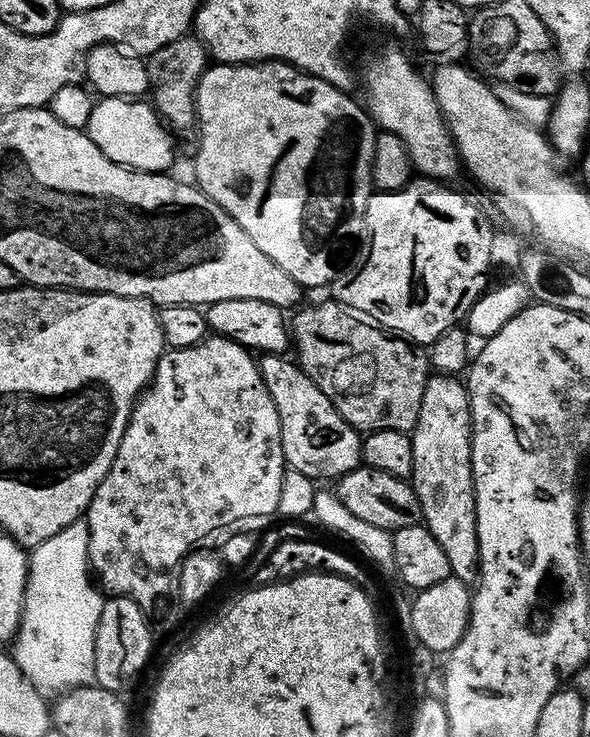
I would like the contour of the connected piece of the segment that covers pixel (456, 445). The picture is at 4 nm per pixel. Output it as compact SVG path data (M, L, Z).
M432 374L422 390L422 410L418 410L416 425L411 430L414 446L414 470L410 483L420 503L420 515L424 527L434 534L450 562L452 575L465 582L477 579L480 551L478 550L478 526L476 525L476 495L472 477L472 411L470 398L463 379L452 374Z

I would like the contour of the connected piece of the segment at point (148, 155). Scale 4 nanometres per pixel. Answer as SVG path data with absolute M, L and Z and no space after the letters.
M106 96L97 99L92 106L90 122L86 129L88 137L114 162L137 172L167 173L172 164L174 136L160 119L160 113L151 103L140 98L128 99L123 96Z

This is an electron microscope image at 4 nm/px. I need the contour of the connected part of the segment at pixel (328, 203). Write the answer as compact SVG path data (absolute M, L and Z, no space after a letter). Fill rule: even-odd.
M216 62L205 67L204 74L196 87L196 116L200 119L200 138L196 148L196 177L195 183L200 191L209 198L250 238L254 238L254 246L262 250L267 258L273 260L304 290L331 285L340 269L344 267L353 251L354 245L361 239L364 230L364 215L366 202L372 197L374 185L372 182L372 163L374 162L374 142L376 141L377 125L371 115L363 107L360 108L348 97L349 93L342 88L336 88L330 82L318 78L309 72L303 72L293 64L283 62L253 62L251 64L226 64Z

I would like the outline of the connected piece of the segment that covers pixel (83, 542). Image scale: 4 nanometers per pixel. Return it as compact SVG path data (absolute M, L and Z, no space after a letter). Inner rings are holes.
M83 519L75 520L70 526L66 526L62 530L58 530L58 534L54 534L54 538L46 538L46 542L35 545L31 549L30 559L28 562L28 580L24 584L24 608L20 611L20 627L14 633L14 643L16 645L10 648L10 655L16 661L16 665L22 670L22 674L30 681L41 694L49 694L48 692L63 693L65 690L71 690L87 685L89 681L96 675L94 670L94 638L96 637L96 627L98 626L98 618L102 614L102 606L105 597L102 595L101 589L95 583L88 581L90 577L90 565L88 562L88 525Z

